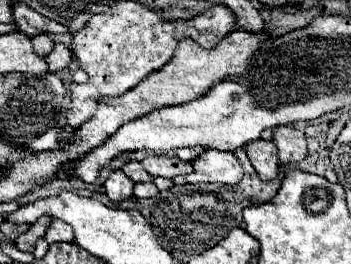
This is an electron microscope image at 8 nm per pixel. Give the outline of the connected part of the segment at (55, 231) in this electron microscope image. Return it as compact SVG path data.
M53 219L47 233L45 233L45 241L47 243L59 243L59 241L71 243L73 241L73 231L71 231L71 227L67 227L67 223Z

